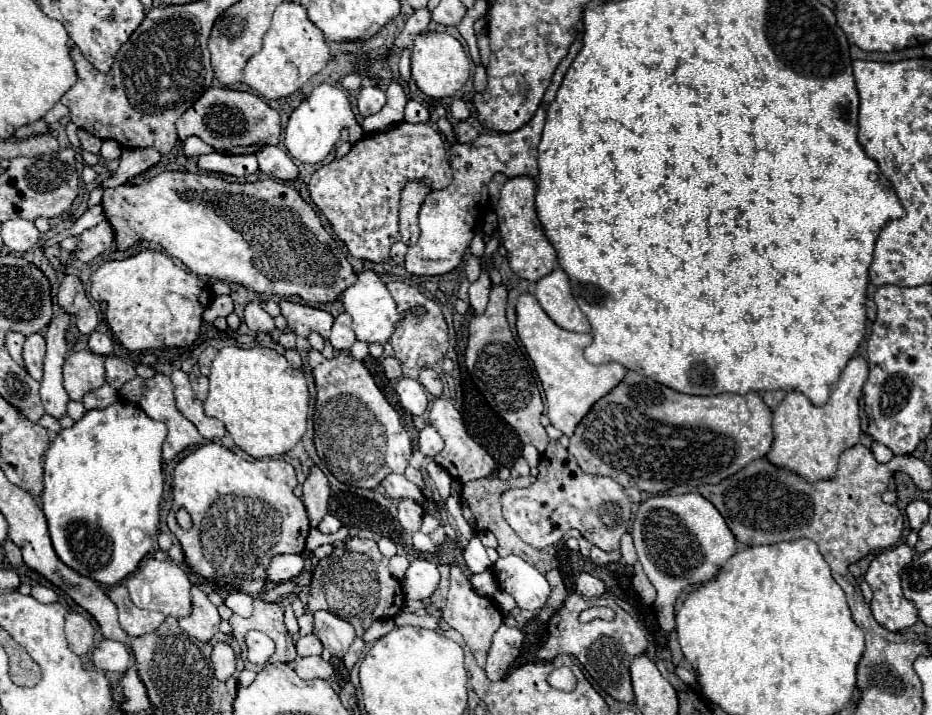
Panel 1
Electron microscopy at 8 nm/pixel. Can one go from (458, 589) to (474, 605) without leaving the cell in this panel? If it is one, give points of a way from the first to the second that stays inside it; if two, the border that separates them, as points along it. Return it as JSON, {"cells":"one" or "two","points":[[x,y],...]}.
{"cells":"one","points":[[469,612]]}

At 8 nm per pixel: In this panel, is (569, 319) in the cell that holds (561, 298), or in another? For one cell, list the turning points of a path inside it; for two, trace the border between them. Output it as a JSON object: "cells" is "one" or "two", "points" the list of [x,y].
{"cells":"one","points":[[564,310]]}

